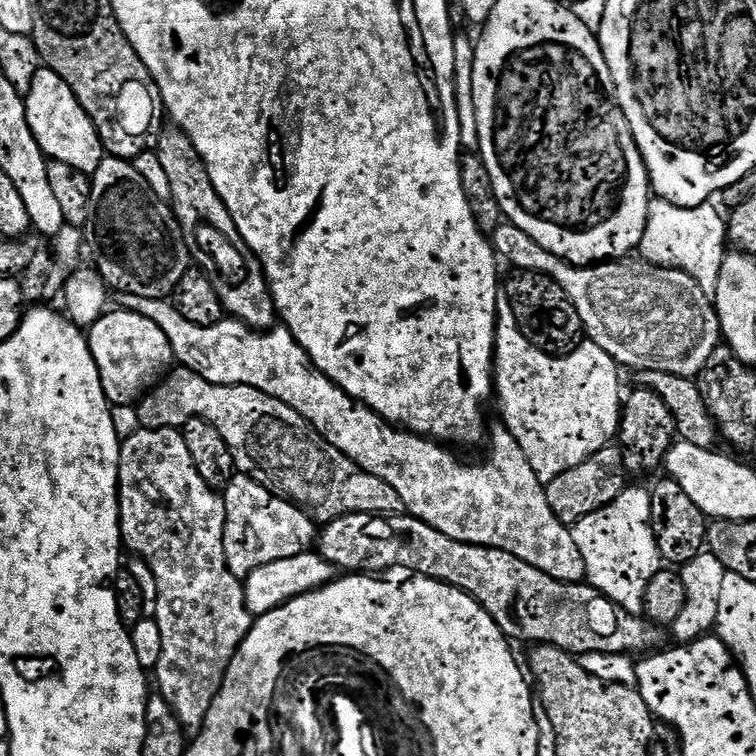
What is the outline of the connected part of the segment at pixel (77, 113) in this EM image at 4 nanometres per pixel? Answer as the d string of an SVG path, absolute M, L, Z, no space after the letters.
M41 66L33 75L33 84L26 95L26 107L30 130L49 161L66 162L66 166L74 166L74 170L89 174L98 170L106 155L104 143L63 76L54 74L50 67Z

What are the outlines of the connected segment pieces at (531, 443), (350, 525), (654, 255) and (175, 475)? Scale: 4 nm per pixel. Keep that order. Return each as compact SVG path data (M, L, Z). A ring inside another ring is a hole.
M501 295L496 300L494 400L500 403L499 419L514 434L518 446L522 446L522 454L526 454L526 462L534 466L534 474L540 480L547 482L558 478L558 474L566 474L566 470L574 470L574 466L586 462L586 458L598 454L598 450L609 447L617 439L622 411L620 373L614 358L589 342L575 345L571 354L549 354L535 348L526 334L522 334L508 299Z
M407 514L394 516L340 516L337 520L327 521L329 532L321 531L318 536L318 551L337 569L348 574L384 574L387 568L405 568L405 573L419 574L449 584L455 591L468 592L494 618L494 622L504 631L509 641L529 640L529 645L553 644L579 658L587 652L622 652L625 654L647 653L661 647L664 640L661 625L652 623L643 615L628 611L613 600L607 600L600 592L587 582L571 584L550 578L542 570L534 570L530 562L506 554L506 550L474 546L446 538L434 526L426 526L418 518Z
M654 198L648 207L648 221L638 249L639 255L658 267L688 272L702 285L715 286L728 240L726 220L723 215L720 217L719 211L721 209L712 202L683 208L674 206L674 202L669 200Z
M139 428L134 434L123 437L120 446L120 469L118 470L118 487L120 488L120 539L123 547L132 551L133 557L139 558L150 566L150 570L157 579L158 598L157 614L155 620L158 629L161 630L162 652L154 669L156 680L160 683L159 695L172 708L172 715L178 718L178 722L184 728L185 733L195 734L206 722L206 714L210 714L210 706L214 706L214 698L226 678L226 670L238 650L238 646L246 638L246 634L252 629L254 617L246 606L246 594L244 593L244 580L235 576L226 562L226 550L224 549L224 531L226 530L226 506L224 497L217 489L211 488L206 482L202 482L202 474L194 466L194 458L190 458L190 449L186 446L186 438L179 428Z

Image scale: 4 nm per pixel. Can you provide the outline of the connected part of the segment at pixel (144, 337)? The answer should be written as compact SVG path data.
M105 311L101 318L87 329L88 345L98 366L102 390L109 405L135 405L140 397L169 371L174 360L172 347L166 334L162 334L162 330L158 330L158 326L150 322L150 318L137 312L115 311Z

